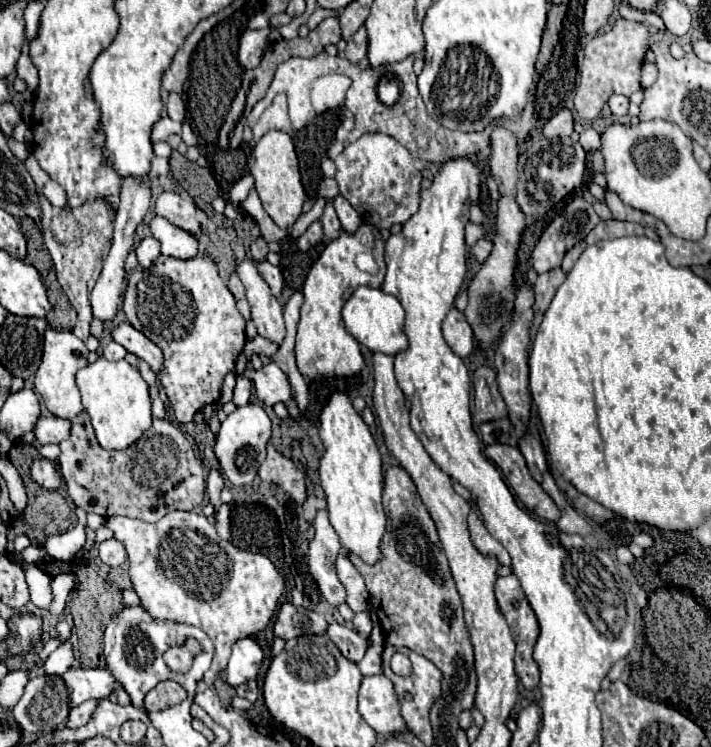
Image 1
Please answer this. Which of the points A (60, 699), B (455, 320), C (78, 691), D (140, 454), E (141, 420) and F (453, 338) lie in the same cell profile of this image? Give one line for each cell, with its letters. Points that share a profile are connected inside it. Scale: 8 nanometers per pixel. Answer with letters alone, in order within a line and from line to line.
A
B F
C
D
E

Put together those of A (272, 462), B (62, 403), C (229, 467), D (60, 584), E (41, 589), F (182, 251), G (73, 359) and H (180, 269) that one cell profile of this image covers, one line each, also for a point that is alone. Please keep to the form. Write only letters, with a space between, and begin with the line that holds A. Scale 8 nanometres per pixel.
A
B G
C
D
E
F
H

